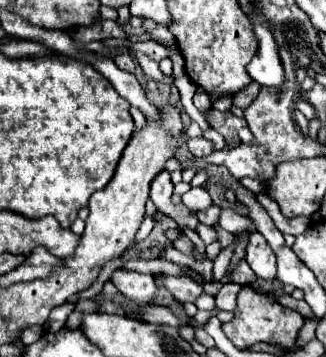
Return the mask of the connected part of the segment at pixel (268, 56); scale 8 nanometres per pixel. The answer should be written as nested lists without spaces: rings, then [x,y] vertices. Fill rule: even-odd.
[[[252,23],[254,33],[258,37],[258,51],[254,59],[248,63],[248,75],[260,85],[276,87],[284,83],[284,69],[280,65],[278,49],[268,23]]]

